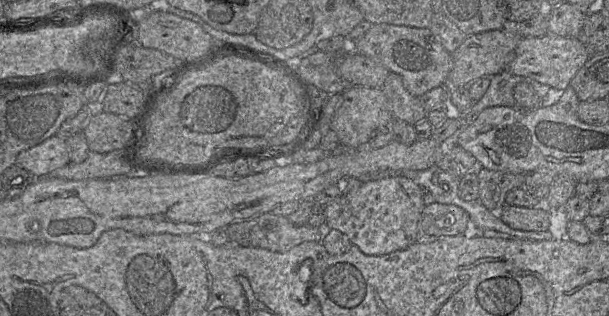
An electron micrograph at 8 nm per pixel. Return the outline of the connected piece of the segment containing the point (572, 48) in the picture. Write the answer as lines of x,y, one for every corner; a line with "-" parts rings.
547,33
542,37
520,38
515,55
506,70
511,74
530,78
562,92
590,58
591,54
577,37
561,37

